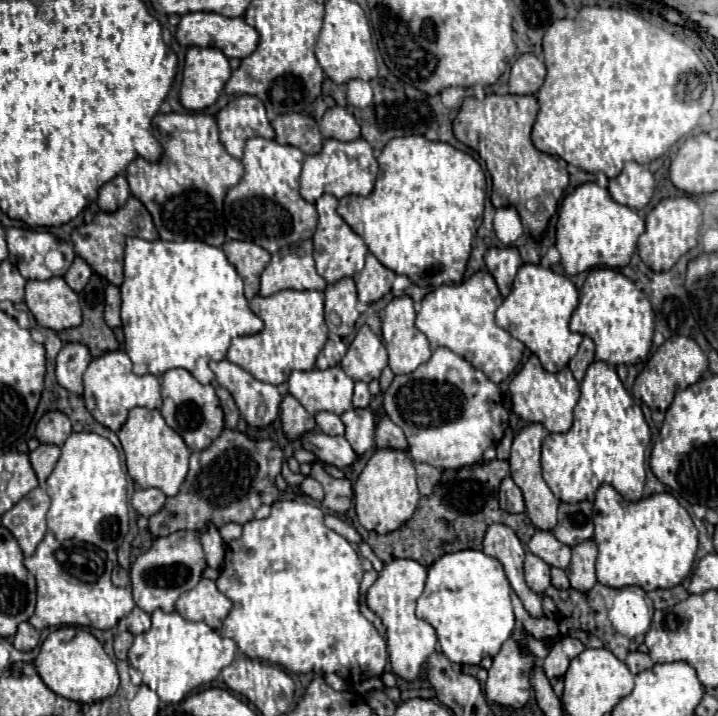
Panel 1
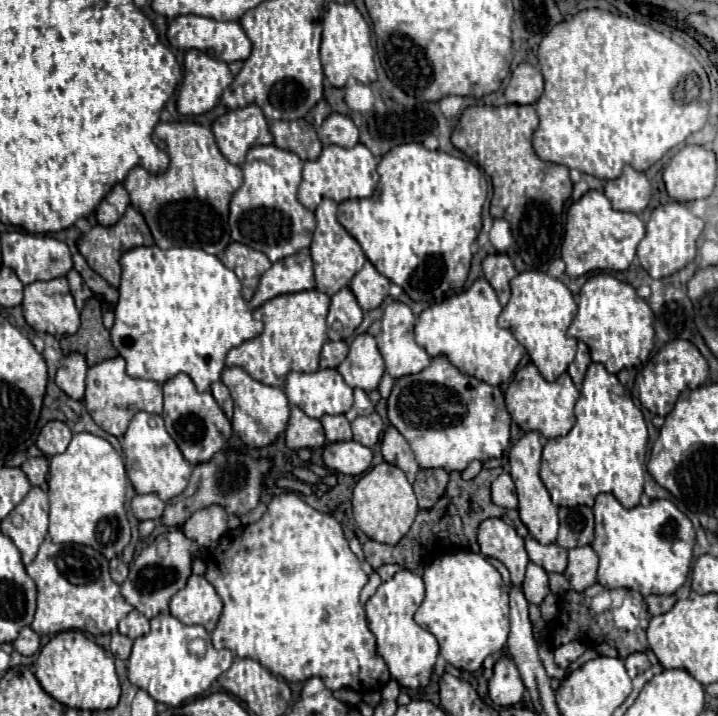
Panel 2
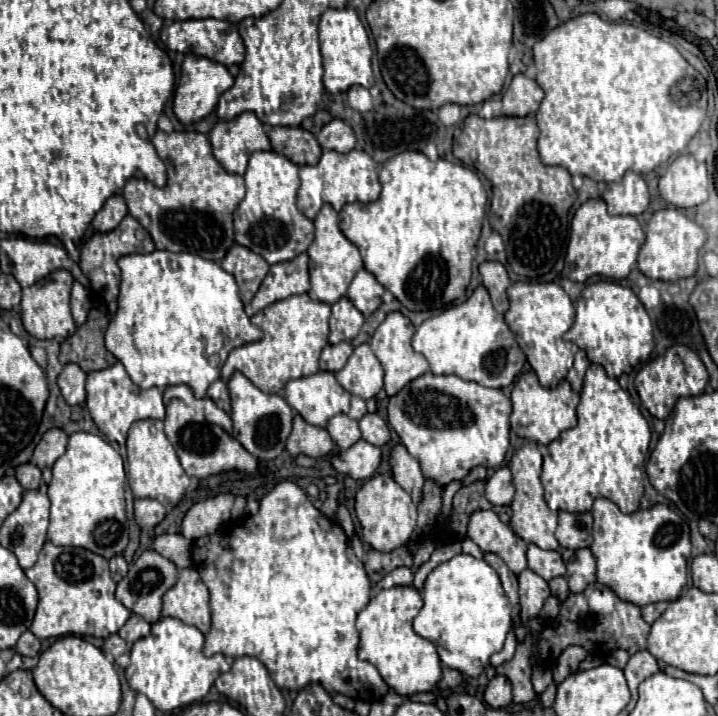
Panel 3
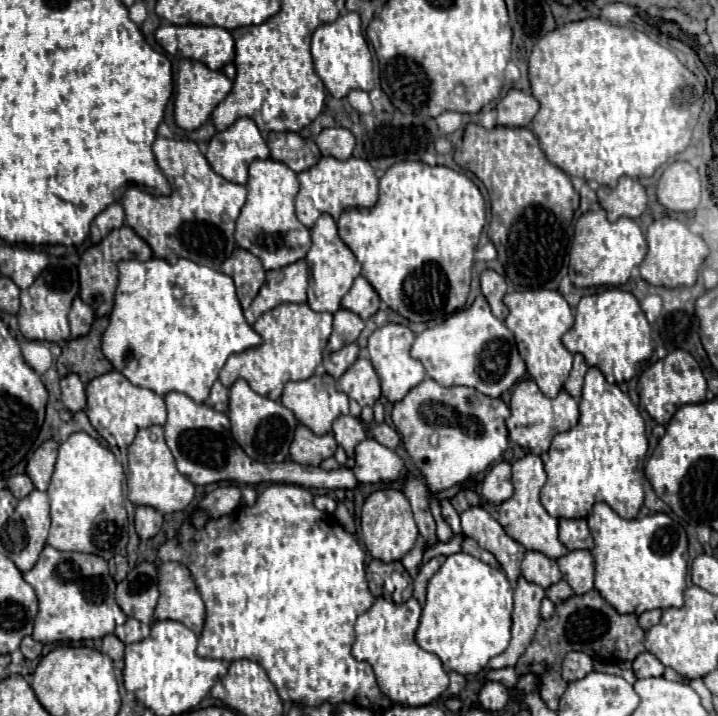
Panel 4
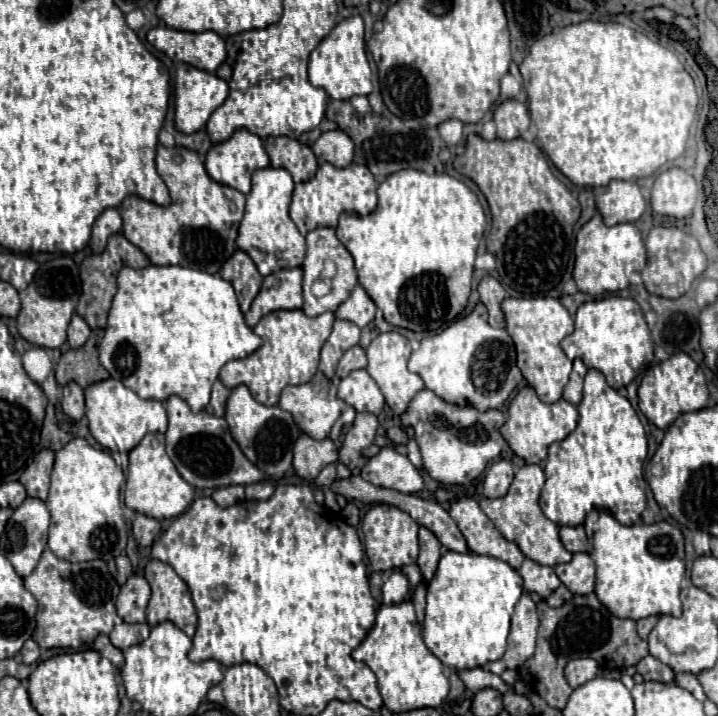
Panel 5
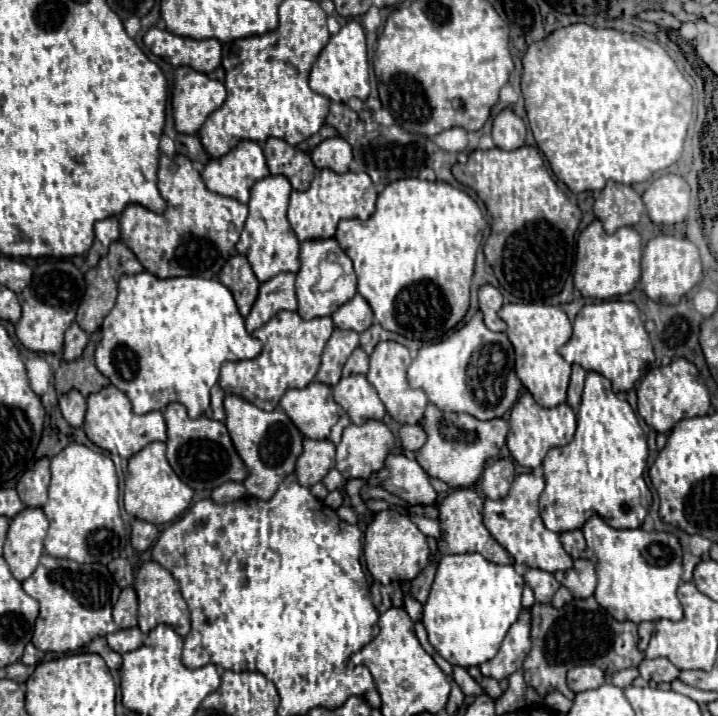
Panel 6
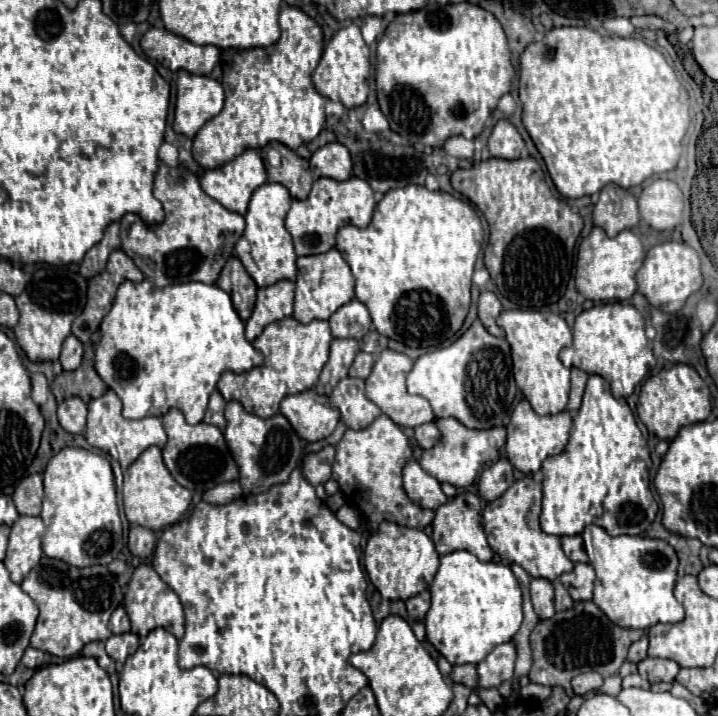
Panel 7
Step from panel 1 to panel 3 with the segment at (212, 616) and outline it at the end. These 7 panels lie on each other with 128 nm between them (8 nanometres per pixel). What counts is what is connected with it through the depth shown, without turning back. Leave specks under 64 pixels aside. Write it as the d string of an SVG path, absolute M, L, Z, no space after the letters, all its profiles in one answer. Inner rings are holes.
M184 568L180 570L180 578L176 582L174 588L170 588L166 594L164 594L164 610L162 610L162 616L172 616L172 618L178 618L190 626L196 626L200 632L208 632L210 630L210 606L208 606L208 600L210 600L210 592L206 588L206 584L202 582L200 574L194 570L194 568Z

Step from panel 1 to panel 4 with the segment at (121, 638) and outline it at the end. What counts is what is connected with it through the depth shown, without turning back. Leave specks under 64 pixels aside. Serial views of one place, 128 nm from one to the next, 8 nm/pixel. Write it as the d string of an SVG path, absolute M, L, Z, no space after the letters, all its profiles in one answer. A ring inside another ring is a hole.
M108 634L102 638L102 648L100 648L104 654L108 654L112 660L122 660L124 658L124 644L114 636L114 634Z

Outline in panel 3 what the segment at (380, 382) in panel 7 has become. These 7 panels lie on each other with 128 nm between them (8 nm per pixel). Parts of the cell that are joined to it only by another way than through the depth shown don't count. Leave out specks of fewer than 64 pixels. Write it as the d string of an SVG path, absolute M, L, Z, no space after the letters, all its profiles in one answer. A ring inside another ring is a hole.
M390 312L384 318L384 322L376 328L376 332L374 332L372 340L370 340L372 352L376 354L376 358L382 362L382 366L386 370L386 374L384 374L384 390L386 390L388 396L394 396L400 388L404 388L404 384L412 382L416 376L422 376L424 372L430 370L428 360L422 354L414 352L414 348L410 344L412 336L414 336L414 330L416 330L414 324L404 314Z

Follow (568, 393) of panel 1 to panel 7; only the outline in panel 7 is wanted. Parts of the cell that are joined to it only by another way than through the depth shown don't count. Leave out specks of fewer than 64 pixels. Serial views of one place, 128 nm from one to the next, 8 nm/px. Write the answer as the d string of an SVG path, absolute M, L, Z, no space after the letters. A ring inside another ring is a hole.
M520 400L514 408L510 424L508 424L508 440L506 440L508 460L512 462L512 466L516 466L524 474L538 472L542 462L548 456L556 456L566 448L568 438L570 438L570 428L572 428L572 418L570 418L568 410L550 414L550 416L540 416L532 410L528 400Z

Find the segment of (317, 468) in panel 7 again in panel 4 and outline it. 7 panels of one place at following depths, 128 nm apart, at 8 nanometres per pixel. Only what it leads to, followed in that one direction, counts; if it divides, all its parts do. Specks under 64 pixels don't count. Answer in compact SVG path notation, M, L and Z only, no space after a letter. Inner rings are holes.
M304 424L296 426L294 440L290 444L290 458L298 464L306 466L318 466L322 460L334 456L338 444L332 434L322 434L316 436L310 428Z

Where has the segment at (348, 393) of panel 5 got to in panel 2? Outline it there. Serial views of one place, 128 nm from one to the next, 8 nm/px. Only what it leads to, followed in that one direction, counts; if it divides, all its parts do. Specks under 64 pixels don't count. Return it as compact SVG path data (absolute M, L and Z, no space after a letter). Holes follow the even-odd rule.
M358 334L350 344L346 360L338 366L338 372L348 380L348 386L372 392L384 374L384 360L372 334Z

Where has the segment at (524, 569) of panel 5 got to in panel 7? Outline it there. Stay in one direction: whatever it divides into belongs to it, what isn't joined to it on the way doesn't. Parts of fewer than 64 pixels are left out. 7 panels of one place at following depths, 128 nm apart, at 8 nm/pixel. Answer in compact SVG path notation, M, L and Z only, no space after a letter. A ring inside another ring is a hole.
M532 578L530 596L540 620L554 616L554 584L546 578Z

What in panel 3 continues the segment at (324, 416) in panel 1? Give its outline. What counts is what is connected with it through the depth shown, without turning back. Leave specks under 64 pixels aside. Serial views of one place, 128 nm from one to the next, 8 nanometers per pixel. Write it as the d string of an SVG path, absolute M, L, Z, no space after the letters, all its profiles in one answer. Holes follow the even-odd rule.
M338 414L334 418L328 420L326 424L326 430L330 432L332 440L342 448L350 448L352 444L356 444L360 440L360 428L358 428L358 422L350 420L346 414Z

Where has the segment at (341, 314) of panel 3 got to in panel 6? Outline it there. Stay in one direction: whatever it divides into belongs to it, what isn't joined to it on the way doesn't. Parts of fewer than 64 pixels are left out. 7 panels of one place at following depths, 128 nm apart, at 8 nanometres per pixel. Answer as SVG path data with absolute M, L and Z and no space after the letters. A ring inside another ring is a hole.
M334 328L330 340L324 346L322 364L320 364L316 378L324 384L334 386L340 380L342 366L348 360L348 356L352 354L354 348L358 348L358 332Z

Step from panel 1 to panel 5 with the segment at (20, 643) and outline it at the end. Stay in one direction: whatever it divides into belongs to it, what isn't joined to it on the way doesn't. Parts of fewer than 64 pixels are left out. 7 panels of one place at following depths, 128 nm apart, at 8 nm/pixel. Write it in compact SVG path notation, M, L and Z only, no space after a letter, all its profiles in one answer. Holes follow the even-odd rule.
M26 640L20 652L22 652L22 662L24 664L36 664L38 658L40 658L40 650L38 650L38 644L34 640Z

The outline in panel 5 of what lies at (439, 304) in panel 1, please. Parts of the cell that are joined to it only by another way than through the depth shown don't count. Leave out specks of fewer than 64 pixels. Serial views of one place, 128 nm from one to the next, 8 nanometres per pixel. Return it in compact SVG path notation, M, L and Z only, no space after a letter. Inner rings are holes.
M482 302L440 334L422 338L418 350L410 356L408 368L420 372L424 386L442 400L452 400L454 404L472 402L480 410L502 408L518 382L522 382L522 372L516 366L514 342L504 328L492 328L488 324L488 312Z

